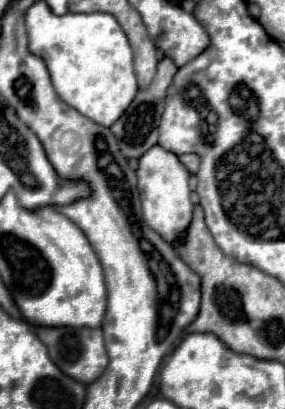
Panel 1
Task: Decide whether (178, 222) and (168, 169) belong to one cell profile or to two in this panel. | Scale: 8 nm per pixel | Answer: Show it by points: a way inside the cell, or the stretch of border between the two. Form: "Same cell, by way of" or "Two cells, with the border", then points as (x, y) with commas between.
Same cell, by way of (165, 195)

